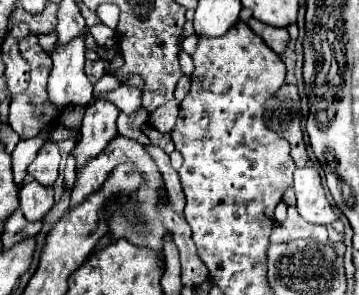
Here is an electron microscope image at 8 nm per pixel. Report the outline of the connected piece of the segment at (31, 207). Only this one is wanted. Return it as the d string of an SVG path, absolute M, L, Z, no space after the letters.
M36 180L28 182L20 190L20 210L28 222L40 222L46 212L54 206L52 186L42 186Z

